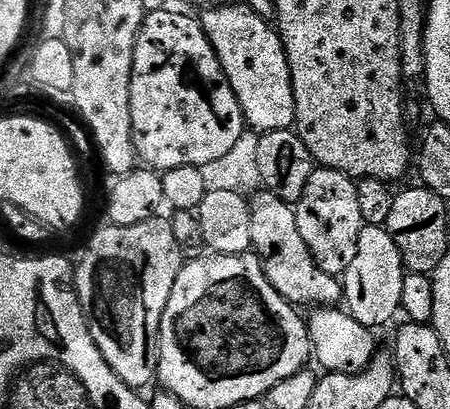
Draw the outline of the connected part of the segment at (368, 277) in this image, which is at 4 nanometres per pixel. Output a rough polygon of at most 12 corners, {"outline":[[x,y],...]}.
{"outline":[[364,226],[341,277],[346,310],[380,329],[401,311],[403,258]]}

